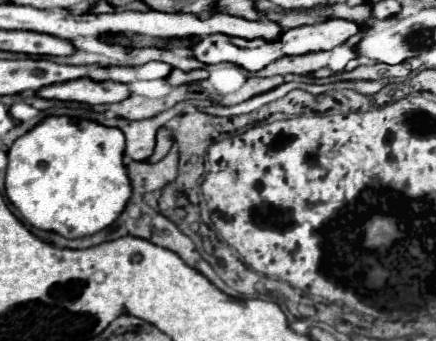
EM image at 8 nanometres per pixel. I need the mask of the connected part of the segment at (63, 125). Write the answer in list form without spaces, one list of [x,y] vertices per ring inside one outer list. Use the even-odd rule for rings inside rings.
[[[66,115],[44,117],[36,127],[18,137],[8,151],[6,198],[12,207],[32,225],[44,231],[58,233],[68,239],[94,235],[112,225],[130,199],[130,177],[124,167],[124,137],[120,129],[106,127],[96,121],[96,133],[82,129]]]

